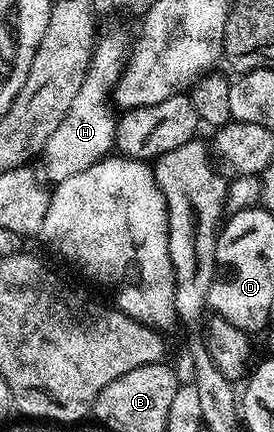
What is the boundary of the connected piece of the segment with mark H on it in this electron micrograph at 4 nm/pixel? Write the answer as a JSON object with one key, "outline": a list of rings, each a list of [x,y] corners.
{"outline":[[[122,33],[97,35],[96,49],[92,52],[86,78],[82,78],[82,87],[78,90],[74,103],[70,105],[70,114],[66,114],[66,118],[62,118],[62,123],[58,125],[58,130],[50,134],[50,142],[46,142],[42,153],[42,161],[48,166],[52,181],[59,182],[74,174],[82,174],[82,170],[90,170],[90,166],[105,159],[113,151],[118,121],[118,112],[112,109],[114,93],[128,67],[129,57],[130,41]]]}

